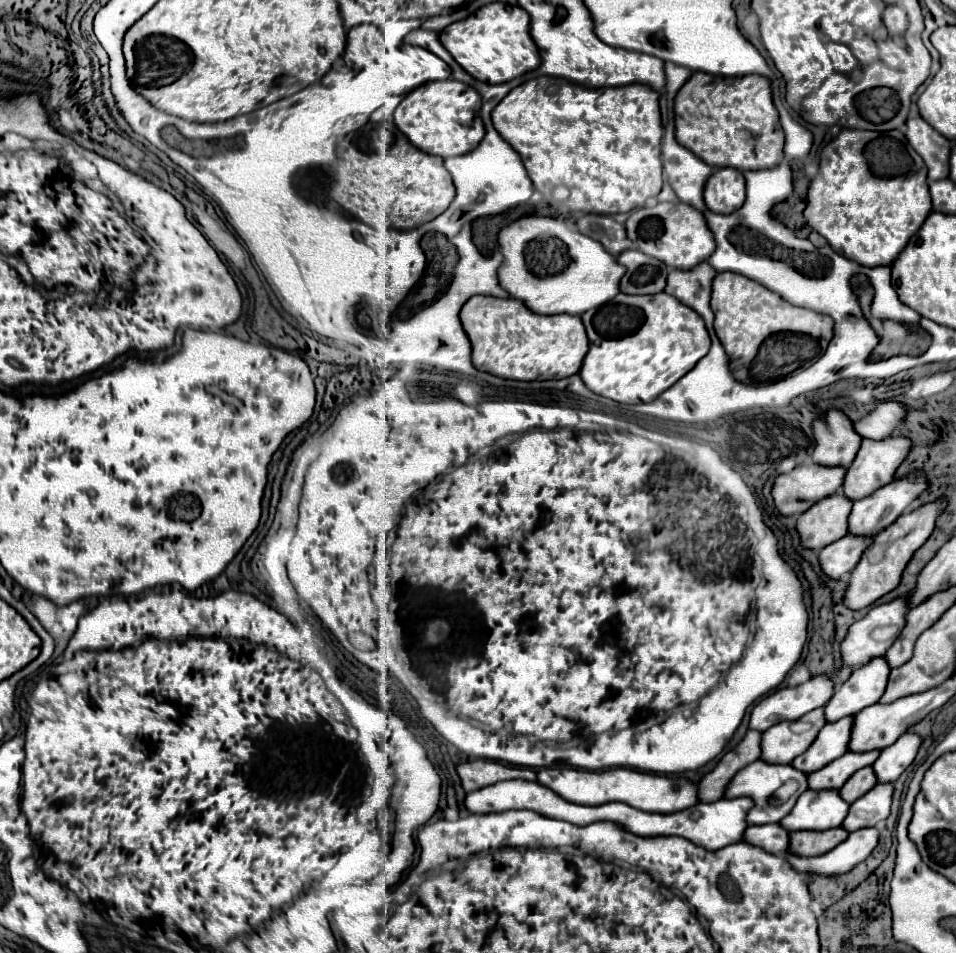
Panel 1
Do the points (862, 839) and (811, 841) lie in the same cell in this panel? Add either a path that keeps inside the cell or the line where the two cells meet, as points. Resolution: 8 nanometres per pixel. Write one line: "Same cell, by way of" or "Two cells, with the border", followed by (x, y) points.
Two cells, with the border (788, 853), (804, 857), (821, 856), (821, 854), (826, 854), (829, 850), (833, 850), (835, 846), (841, 844), (841, 842), (844, 842), (849, 833)

